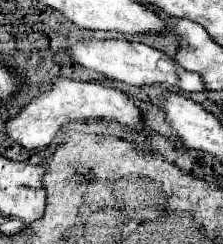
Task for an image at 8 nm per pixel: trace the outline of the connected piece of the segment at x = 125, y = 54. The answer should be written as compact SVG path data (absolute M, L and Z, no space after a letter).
M96 40L96 42L74 42L74 44L70 42L68 50L80 66L96 70L110 80L118 80L118 82L124 82L136 88L168 86L168 88L178 88L182 92L204 92L206 90L206 84L202 82L198 74L184 70L170 56L142 42L128 42L128 40Z

